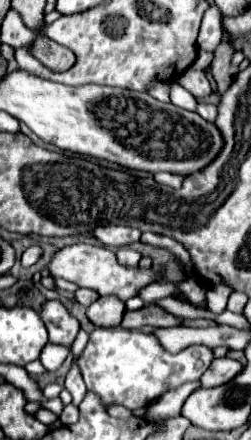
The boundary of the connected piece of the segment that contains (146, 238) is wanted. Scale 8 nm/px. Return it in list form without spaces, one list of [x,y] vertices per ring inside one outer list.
[[[147,231],[142,233],[140,241],[144,244],[169,250],[182,261],[188,271],[193,270],[192,261],[188,251],[186,251],[183,245],[175,239]]]

